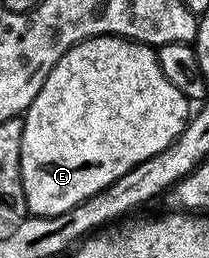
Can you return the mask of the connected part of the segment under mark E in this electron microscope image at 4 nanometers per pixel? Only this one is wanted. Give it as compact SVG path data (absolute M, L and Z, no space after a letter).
M97 35L75 43L72 49L68 49L68 53L64 53L64 57L60 57L60 61L56 61L56 65L52 65L52 73L48 73L44 85L40 85L40 93L36 93L32 105L26 110L22 119L20 173L22 174L22 188L26 198L27 212L31 216L55 215L72 209L72 205L80 205L80 201L84 201L88 197L100 193L100 189L112 185L114 179L124 177L124 173L128 173L128 169L140 165L140 161L148 161L148 157L152 157L156 153L160 153L160 149L172 145L172 141L176 141L176 137L186 128L191 114L191 100L186 99L184 93L180 93L180 89L176 89L176 85L172 85L172 81L168 81L168 77L164 77L164 69L160 69L157 50L147 43L137 43L134 39L125 39L119 35Z

